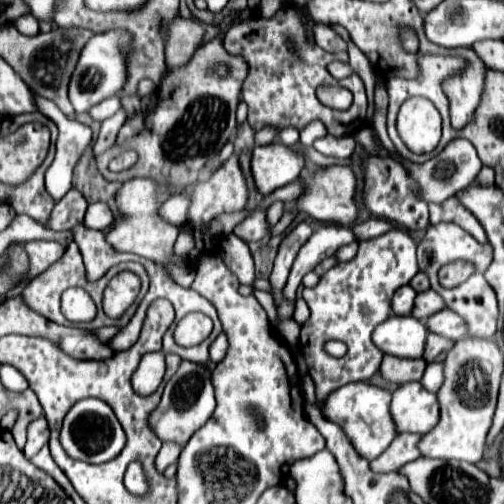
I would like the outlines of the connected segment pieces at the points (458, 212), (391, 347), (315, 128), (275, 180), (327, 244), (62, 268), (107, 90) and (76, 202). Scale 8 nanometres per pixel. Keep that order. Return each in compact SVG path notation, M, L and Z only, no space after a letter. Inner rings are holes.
M450 197L450 199L446 199L446 203L438 203L438 205L430 203L430 223L436 225L440 221L452 221L452 223L460 225L478 243L486 243L488 241L480 221L456 197Z
M390 315L386 323L380 323L374 329L374 345L384 355L398 355L398 357L422 357L424 345L426 345L428 329L424 323L414 319L412 315L398 317Z
M314 121L314 123L310 123L308 127L304 127L304 129L300 131L300 143L302 143L302 145L310 145L310 143L314 143L316 139L320 139L320 137L324 137L324 135L328 135L326 127L324 127L320 121Z
M282 143L254 147L254 155L250 161L256 189L262 195L268 195L278 187L296 181L304 165L306 159Z
M334 223L320 225L312 237L302 245L298 251L298 257L292 265L288 283L284 287L284 299L294 301L296 299L296 289L302 283L302 277L312 271L324 257L332 257L338 247L348 245L354 241L354 233L348 227L338 227Z
M70 243L70 245L68 245L68 249L66 249L66 253L62 255L62 259L60 259L60 261L56 261L56 263L54 263L54 265L50 265L44 273L40 273L38 277L34 277L34 279L28 283L28 287L24 289L22 297L24 297L24 301L26 301L26 305L28 305L30 309L38 311L40 315L44 315L46 319L50 319L50 321L54 321L54 323L68 325L68 327L86 327L86 329L96 329L98 319L96 319L94 323L86 323L86 325L82 325L82 323L72 323L72 321L68 321L68 319L62 315L62 311L60 311L60 295L62 295L68 287L86 287L84 263L82 263L82 255L80 255L80 251L78 251L78 245L76 245L76 243Z
M108 31L108 33L100 33L94 35L86 47L82 49L80 61L74 69L72 81L70 81L70 101L76 109L76 113L86 113L90 107L94 107L96 103L112 97L112 95L120 95L122 89L126 87L128 75L126 75L126 49L132 43L132 35L128 31Z
M70 189L54 205L54 211L50 215L50 229L54 229L54 231L68 231L68 229L76 227L78 223L82 223L86 207L88 207L86 199L76 189Z

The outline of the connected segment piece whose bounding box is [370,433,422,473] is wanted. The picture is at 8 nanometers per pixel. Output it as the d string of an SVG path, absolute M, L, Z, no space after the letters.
M414 433L396 435L394 443L390 443L390 447L378 459L370 461L370 469L378 473L390 473L390 471L398 471L408 461L418 459L420 453L416 449L416 443L420 441L420 437L422 435L414 435Z

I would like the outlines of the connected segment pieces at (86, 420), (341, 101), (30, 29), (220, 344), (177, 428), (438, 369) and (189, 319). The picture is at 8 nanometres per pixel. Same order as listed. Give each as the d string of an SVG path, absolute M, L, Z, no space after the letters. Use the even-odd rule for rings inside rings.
M82 399L66 413L62 431L60 431L60 443L72 459L86 461L86 463L106 463L122 451L122 447L126 443L126 435L124 435L120 421L114 415L114 411L104 401Z
M320 86L318 88L318 99L322 101L322 103L326 103L328 107L334 107L334 109L348 109L352 104L353 97L350 94L342 95L342 89L321 89Z
M22 15L18 19L14 19L14 27L22 33L22 35L36 35L38 33L38 21L32 15Z
M220 333L220 335L216 337L216 341L210 345L210 361L220 363L220 361L224 359L224 355L226 355L226 345L228 345L226 335Z
M182 361L180 369L172 375L172 379L164 387L164 395L158 407L150 413L150 427L162 441L174 441L178 445L186 445L188 439L198 431L214 413L214 387L210 383L210 371L204 365Z
M432 363L432 365L428 365L420 381L422 381L422 385L426 387L426 391L436 393L438 387L442 385L442 365L440 365L440 363Z
M190 313L178 323L174 339L178 345L198 345L208 337L212 331L212 321L202 313Z

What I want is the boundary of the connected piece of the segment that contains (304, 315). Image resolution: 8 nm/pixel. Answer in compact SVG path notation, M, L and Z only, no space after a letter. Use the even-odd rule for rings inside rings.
M296 299L296 311L294 311L294 321L298 325L302 325L306 319L310 317L310 311L308 311L308 305L304 299Z

